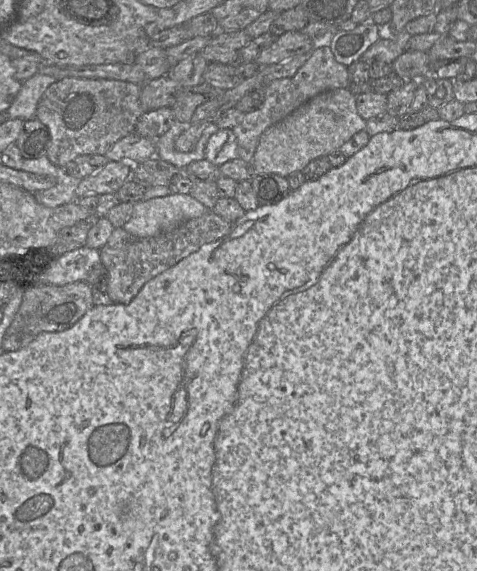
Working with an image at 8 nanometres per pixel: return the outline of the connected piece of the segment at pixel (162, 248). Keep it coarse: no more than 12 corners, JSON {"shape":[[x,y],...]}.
{"shape":[[209,210],[151,237],[114,228],[100,248],[106,293],[129,304],[146,283],[225,236]]}

